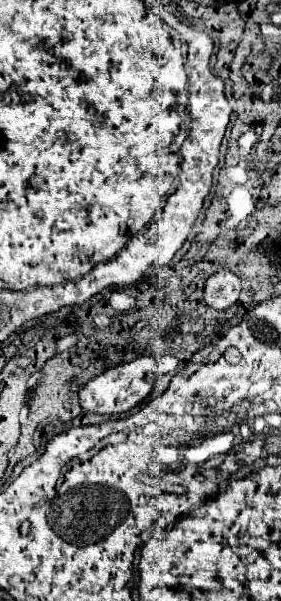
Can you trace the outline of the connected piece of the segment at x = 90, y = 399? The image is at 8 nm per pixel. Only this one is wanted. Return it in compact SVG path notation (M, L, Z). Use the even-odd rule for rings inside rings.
M138 357L130 363L120 363L116 367L106 369L104 373L100 373L98 377L90 379L78 393L80 397L80 405L84 411L90 413L124 413L130 411L134 405L138 405L152 389L152 383L146 381L146 373L168 373L166 369L176 367L172 361L166 363L166 359L156 359L156 357Z

